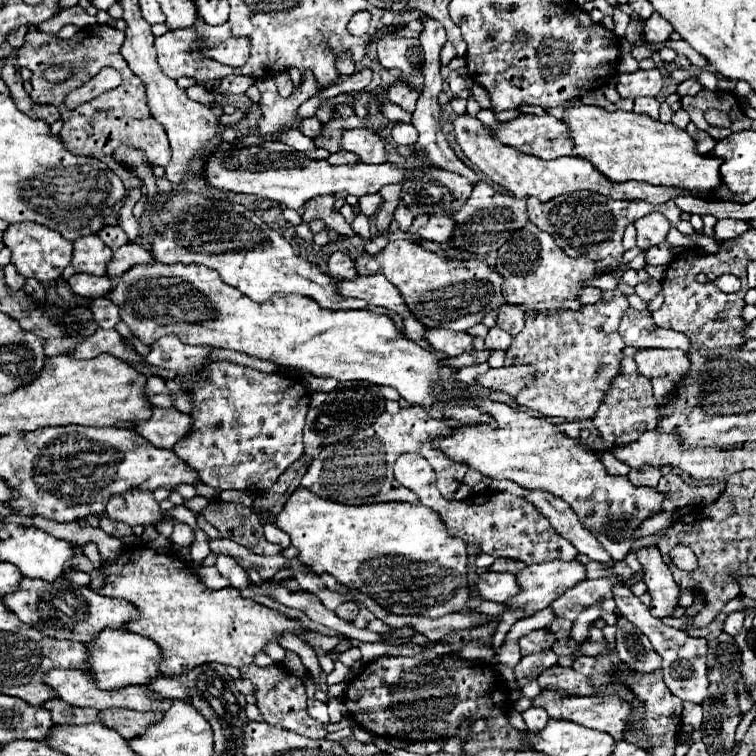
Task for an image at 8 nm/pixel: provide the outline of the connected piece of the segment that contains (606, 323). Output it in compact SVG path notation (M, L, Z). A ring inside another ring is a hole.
M607 290L603 302L587 304L577 312L563 310L563 314L545 316L535 314L535 310L525 310L525 328L507 348L505 366L531 364L539 374L539 382L521 390L515 400L543 416L559 416L563 420L593 418L611 382L621 374L625 342L617 326L627 308L627 298L617 290Z

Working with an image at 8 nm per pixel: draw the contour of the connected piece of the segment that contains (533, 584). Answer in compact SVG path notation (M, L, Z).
M571 560L571 562L545 562L545 564L535 564L535 566L527 566L525 570L521 570L517 574L517 582L521 586L521 592L515 596L515 598L509 598L507 604L511 606L509 612L505 612L497 624L497 632L493 634L493 650L499 650L509 628L519 620L519 618L525 618L525 616L531 616L543 608L547 608L555 598L559 598L567 588L579 584L587 580L587 570L585 570L585 564L577 562L577 560Z

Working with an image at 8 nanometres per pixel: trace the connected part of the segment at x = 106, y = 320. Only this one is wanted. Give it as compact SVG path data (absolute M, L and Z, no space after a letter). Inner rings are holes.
M95 298L91 302L91 310L93 310L95 322L101 328L115 328L115 324L121 320L119 306L113 304L109 298Z

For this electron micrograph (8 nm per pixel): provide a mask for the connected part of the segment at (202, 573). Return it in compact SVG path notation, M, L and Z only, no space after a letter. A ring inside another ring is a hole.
M199 568L199 580L201 580L201 584L205 584L209 588L229 586L229 580L223 578L215 568Z

